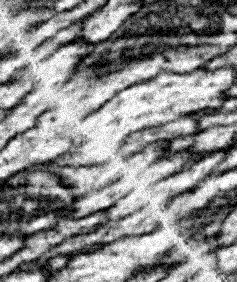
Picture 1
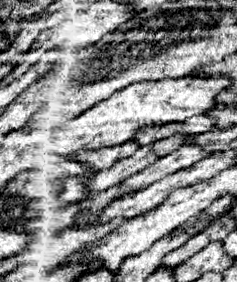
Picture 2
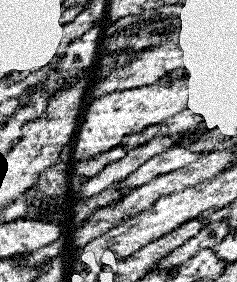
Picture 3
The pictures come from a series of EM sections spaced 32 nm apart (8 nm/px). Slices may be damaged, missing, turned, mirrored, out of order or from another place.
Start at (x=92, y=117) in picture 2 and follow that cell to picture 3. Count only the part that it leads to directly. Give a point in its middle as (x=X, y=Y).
(x=88, y=133)

